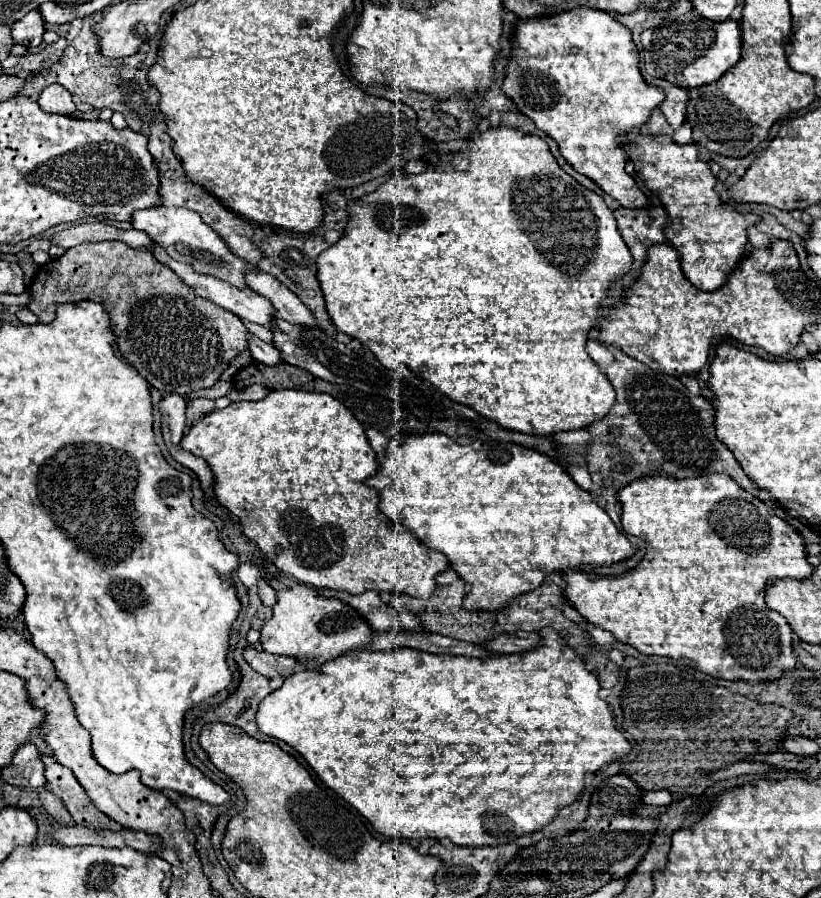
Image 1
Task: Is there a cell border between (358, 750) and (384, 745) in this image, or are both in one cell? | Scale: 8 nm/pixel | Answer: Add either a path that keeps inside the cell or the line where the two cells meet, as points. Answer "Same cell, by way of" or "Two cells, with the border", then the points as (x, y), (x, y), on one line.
Same cell, by way of (371, 749)

